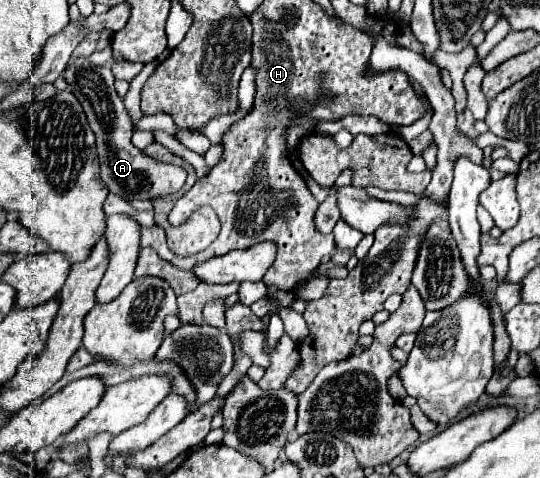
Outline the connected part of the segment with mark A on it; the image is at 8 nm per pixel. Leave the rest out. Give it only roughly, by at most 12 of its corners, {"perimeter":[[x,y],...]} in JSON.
{"perimeter":[[109,67],[65,69],[97,137],[101,181],[123,199],[177,193],[181,167],[131,143]]}

